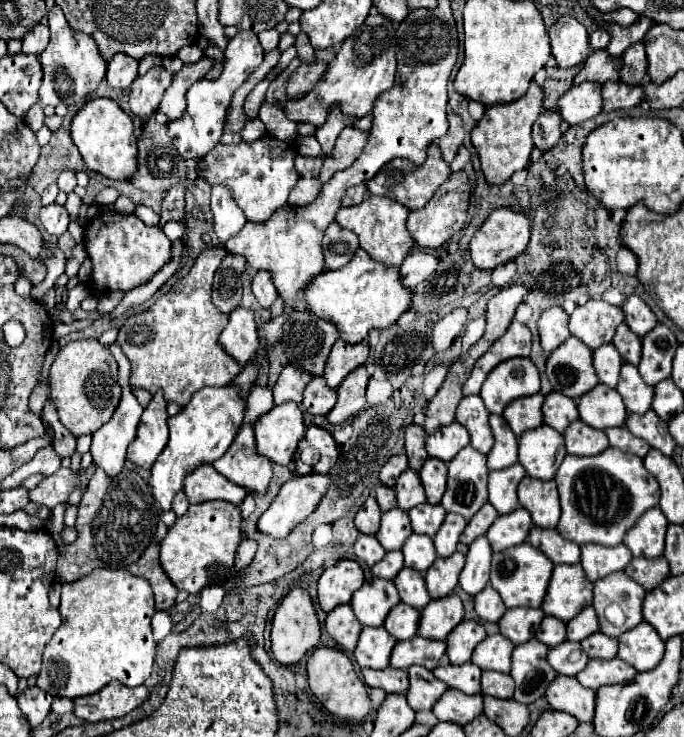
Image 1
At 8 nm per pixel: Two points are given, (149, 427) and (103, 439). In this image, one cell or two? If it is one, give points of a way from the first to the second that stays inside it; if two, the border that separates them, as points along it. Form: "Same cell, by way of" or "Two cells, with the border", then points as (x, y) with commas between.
Two cells, with the border (125, 467), (128, 446), (135, 440), (144, 408)

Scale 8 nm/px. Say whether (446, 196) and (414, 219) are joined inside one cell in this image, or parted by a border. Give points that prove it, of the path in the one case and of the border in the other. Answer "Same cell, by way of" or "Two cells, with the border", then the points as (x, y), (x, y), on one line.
Same cell, by way of (436, 216)

